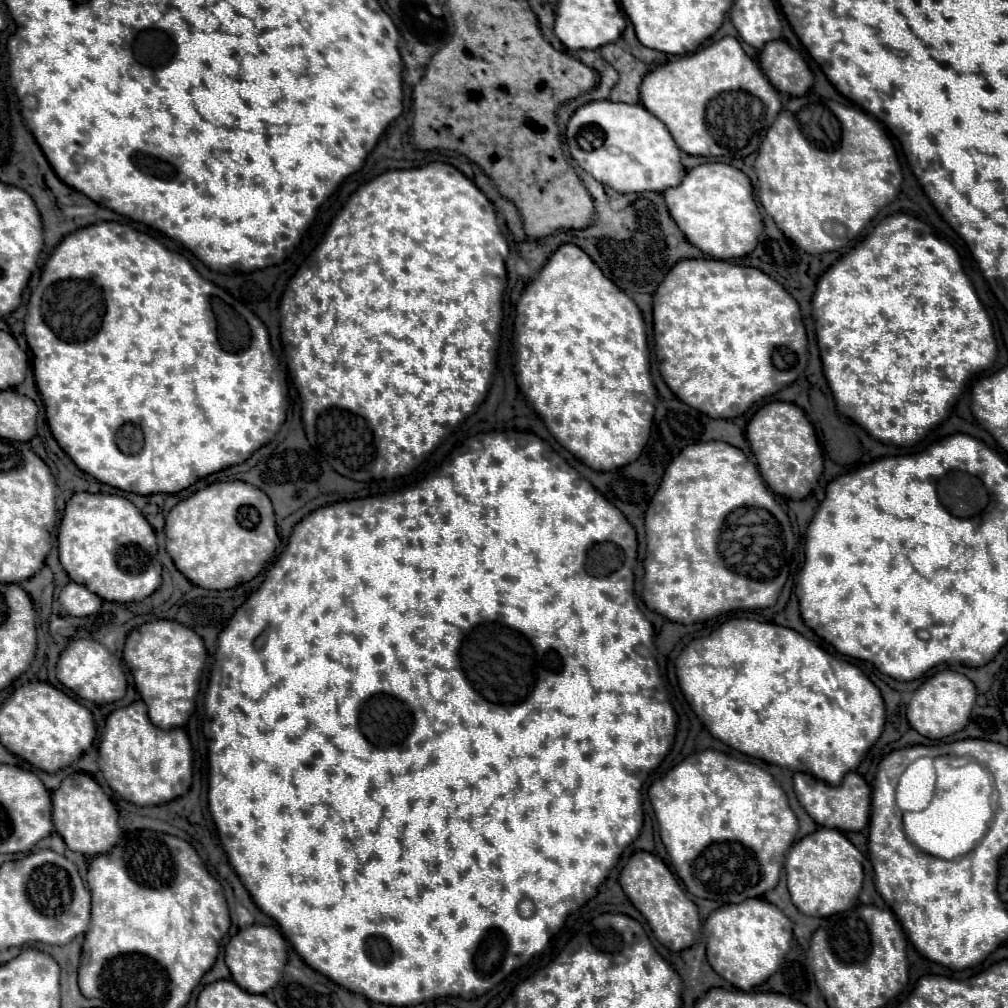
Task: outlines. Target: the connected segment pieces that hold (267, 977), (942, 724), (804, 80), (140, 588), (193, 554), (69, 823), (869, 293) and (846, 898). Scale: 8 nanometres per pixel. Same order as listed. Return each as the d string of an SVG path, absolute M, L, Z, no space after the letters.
M250 925L236 933L226 945L226 965L232 973L232 979L248 993L266 993L276 987L280 981L284 963L286 963L286 941L276 927L268 925Z
M944 669L932 675L920 689L914 691L914 697L908 705L908 721L910 725L928 739L944 739L956 731L962 731L970 719L972 707L976 703L976 687L974 683L952 669Z
M782 39L764 45L760 51L760 69L782 93L804 95L812 87L814 77L806 61Z
M74 493L66 503L58 531L60 563L68 577L86 585L104 601L130 603L150 597L162 583L156 535L146 517L120 495Z
M244 481L212 483L180 501L166 517L166 551L180 573L204 589L232 589L254 579L276 549L272 501Z
M72 773L56 791L52 791L52 821L68 849L86 857L108 853L116 845L120 833L114 803L88 773Z
M898 213L898 215L890 215L890 217L882 219L868 237L860 241L850 253L840 257L820 277L820 281L816 285L816 295L812 299L812 315L814 315L820 357L822 365L824 365L824 375L826 375L828 385L832 389L832 395L836 399L838 411L842 415L850 417L852 421L860 423L862 427L866 427L868 433L874 439L884 441L884 443L894 443L894 445L900 445L900 447L916 445L931 429L944 421L949 415L950 409L954 407L956 399L960 397L966 379L972 373L988 369L997 356L996 341L994 341L990 317L984 311L972 283L968 281L968 277L966 277L966 273L964 273L964 269L960 265L960 257L958 257L956 249L950 243L944 243L944 241L936 239L926 223L922 223L920 219L910 217L906 213Z
M816 829L800 839L786 855L786 881L792 903L804 915L830 917L848 911L862 889L862 853L836 829Z

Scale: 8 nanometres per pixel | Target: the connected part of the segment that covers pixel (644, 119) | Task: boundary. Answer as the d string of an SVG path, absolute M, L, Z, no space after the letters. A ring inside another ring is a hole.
M590 101L574 111L566 125L566 143L574 161L590 173L596 181L610 185L618 193L632 191L666 191L676 187L684 177L684 167L680 163L680 149L674 143L666 125L656 119L644 105L636 103L614 103L614 101ZM584 125L600 125L604 131L604 145L586 153L578 147L574 135Z

